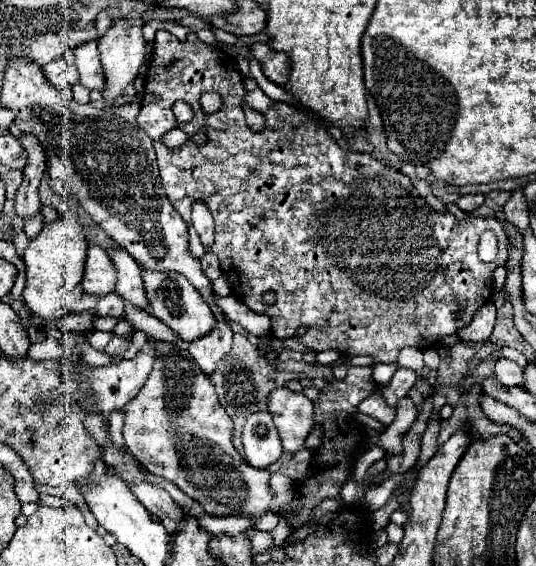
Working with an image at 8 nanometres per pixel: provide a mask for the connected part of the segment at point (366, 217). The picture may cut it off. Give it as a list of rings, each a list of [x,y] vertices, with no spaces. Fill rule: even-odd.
[[[159,32],[153,46],[157,46],[157,40],[161,40],[159,44],[159,50],[163,50],[163,54],[167,58],[177,58],[179,56],[179,62],[171,64],[171,66],[159,66],[159,68],[151,68],[151,80],[145,84],[145,98],[143,98],[143,106],[141,106],[141,112],[137,116],[137,122],[139,126],[151,136],[151,140],[155,142],[155,152],[157,152],[157,166],[161,170],[161,182],[163,182],[163,188],[167,192],[167,198],[171,200],[173,208],[181,214],[181,218],[187,222],[189,226],[189,250],[193,256],[201,258],[207,248],[201,244],[197,232],[193,230],[193,224],[191,224],[191,204],[197,202],[197,200],[203,200],[207,204],[207,208],[211,210],[211,216],[215,220],[215,242],[213,246],[209,248],[215,256],[219,256],[221,260],[221,272],[223,276],[229,280],[229,286],[233,290],[233,296],[237,300],[241,300],[243,304],[247,304],[253,312],[257,314],[265,314],[269,320],[271,320],[271,334],[273,338],[279,338],[279,340],[285,340],[285,338],[297,338],[303,346],[307,348],[313,348],[315,352],[323,352],[323,350],[337,350],[341,356],[361,356],[361,354],[369,354],[369,356],[375,356],[377,362],[385,362],[385,364],[391,364],[397,360],[397,354],[399,350],[403,350],[405,346],[417,346],[417,348],[431,348],[435,346],[441,338],[445,336],[453,336],[457,330],[465,328],[473,314],[485,304],[489,302],[491,294],[493,294],[493,270],[501,264],[507,262],[507,234],[503,230],[503,224],[497,220],[497,218],[459,218],[459,226],[455,216],[451,214],[441,214],[441,212],[435,212],[421,196],[419,192],[415,190],[415,186],[411,184],[409,176],[401,174],[399,170],[393,170],[389,166],[385,166],[381,160],[373,158],[371,154],[359,154],[359,152],[353,152],[353,150],[345,150],[337,140],[333,140],[333,136],[327,132],[325,126],[313,122],[307,114],[299,112],[297,108],[285,104],[285,102],[271,102],[269,96],[265,98],[265,93],[257,88],[254,91],[243,90],[243,80],[241,80],[241,74],[235,66],[235,60],[233,56],[229,56],[227,60],[227,54],[209,44],[203,44],[195,34],[189,34],[185,42],[179,42],[173,34],[169,32]],[[203,92],[219,92],[221,98],[223,98],[223,106],[219,112],[215,114],[205,114],[199,106],[199,98]],[[177,100],[183,100],[183,102],[189,102],[193,106],[193,120],[187,122],[187,124],[179,124],[173,116],[173,102]],[[241,102],[245,102],[250,108],[265,114],[265,130],[263,132],[253,132],[249,126],[247,126],[247,120],[245,120],[245,112],[241,108]],[[173,128],[179,128],[183,130],[189,138],[201,130],[201,128],[207,128],[207,136],[209,136],[209,142],[205,146],[197,146],[193,144],[193,140],[187,140],[183,146],[179,146],[177,150],[173,148],[167,148],[165,144],[161,144],[161,136]],[[483,230],[493,230],[497,234],[497,240],[499,240],[499,254],[495,258],[495,262],[491,264],[485,264],[479,260],[477,256],[477,242],[479,242],[479,236]],[[263,292],[275,292],[277,294],[277,302],[273,306],[267,306],[263,304]],[[455,310],[461,310],[461,316],[455,316]]]

